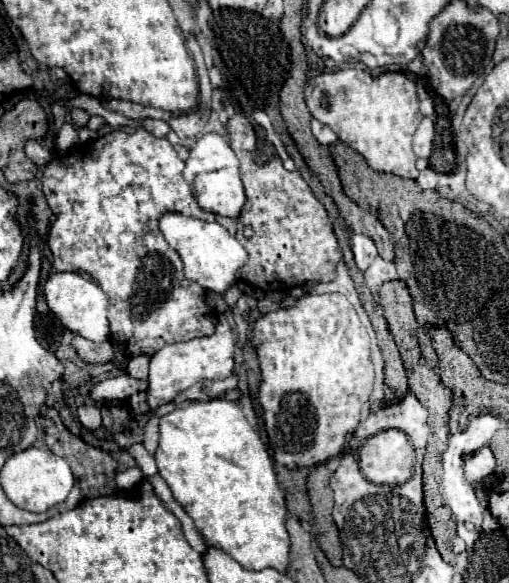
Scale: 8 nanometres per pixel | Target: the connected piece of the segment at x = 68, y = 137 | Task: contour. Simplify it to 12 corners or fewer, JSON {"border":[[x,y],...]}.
{"border":[[65,123],[55,139],[57,151],[65,153],[79,141],[77,129]]}

